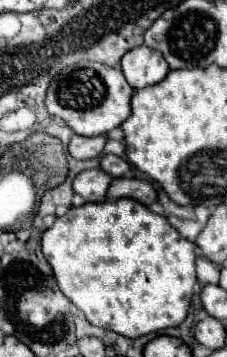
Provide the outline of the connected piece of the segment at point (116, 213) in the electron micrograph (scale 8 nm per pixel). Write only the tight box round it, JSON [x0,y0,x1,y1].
[42,198,196,338]

